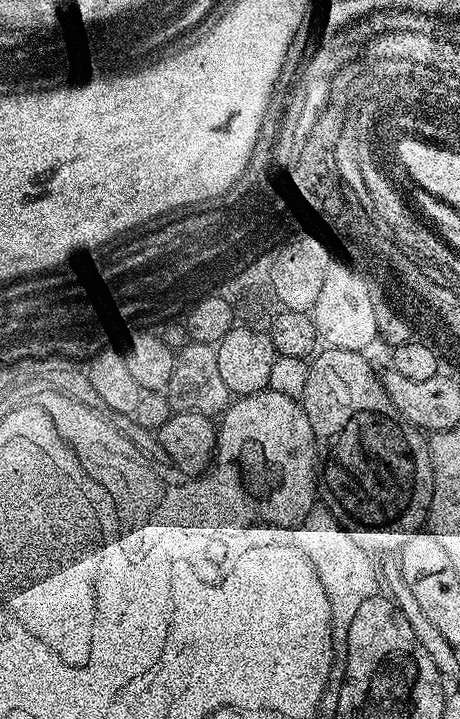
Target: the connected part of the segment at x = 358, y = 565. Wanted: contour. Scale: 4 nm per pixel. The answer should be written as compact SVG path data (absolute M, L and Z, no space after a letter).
M313 506L304 523L299 525L295 531L295 542L303 545L304 549L311 553L312 560L316 562L316 567L320 568L320 571L317 572L318 578L330 598L332 643L337 649L347 649L348 631L350 630L350 622L354 622L354 613L358 610L358 606L362 606L366 597L377 595L377 561L369 552L362 550L362 546L358 546L358 542L354 542L354 538L345 528L340 527L340 523L332 517L329 508Z

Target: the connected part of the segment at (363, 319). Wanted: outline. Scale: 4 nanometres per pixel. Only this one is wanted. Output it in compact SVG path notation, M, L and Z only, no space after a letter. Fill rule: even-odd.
M333 262L328 265L326 278L322 281L322 291L318 293L318 302L310 315L316 324L317 337L327 347L364 352L376 344L372 339L372 307L364 276L347 263Z

